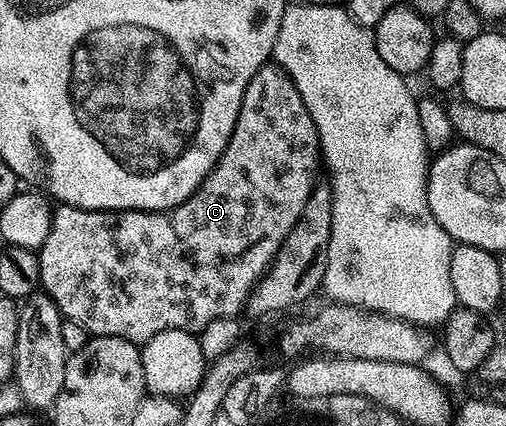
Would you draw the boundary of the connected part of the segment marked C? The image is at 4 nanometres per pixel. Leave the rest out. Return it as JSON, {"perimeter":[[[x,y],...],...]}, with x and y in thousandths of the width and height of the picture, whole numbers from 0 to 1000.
{"perimeter":[[[530,148],[518,153],[508,167],[508,176],[500,176],[500,185],[492,185],[492,204],[484,204],[484,223],[476,232],[476,261],[468,270],[468,289],[460,298],[460,317],[453,326],[453,336],[445,345],[445,354],[437,364],[437,373],[425,380],[421,401],[413,413],[401,423],[401,430],[389,439],[385,448],[370,455],[370,465],[358,474],[350,486],[340,491],[162,491],[160,486],[144,486],[142,481],[126,481],[123,477],[107,484],[101,502],[101,531],[97,533],[97,552],[89,552],[89,570],[73,592],[77,599],[77,667],[83,685],[91,688],[107,716],[117,723],[117,737],[123,739],[126,754],[142,754],[152,758],[158,768],[168,768],[168,777],[180,791],[237,791],[249,800],[259,800],[271,812],[289,810],[294,796],[302,796],[302,786],[318,786],[318,777],[334,777],[336,772],[356,772],[368,782],[391,784],[393,775],[405,768],[405,758],[421,758],[421,749],[437,749],[439,744],[472,744],[488,723],[488,707],[494,704],[496,690],[504,681],[504,671],[518,657],[522,643],[536,629],[536,615],[542,613],[543,601],[551,596],[551,585],[563,570],[563,561],[579,542],[583,526],[595,514],[595,495],[603,495],[603,477],[611,477],[615,453],[621,448],[626,418],[623,413],[634,401],[634,352],[630,345],[630,319],[626,317],[626,298],[619,289],[619,279],[611,270],[611,261],[603,251],[603,242],[595,232],[595,223],[587,214],[587,204],[579,195],[579,185],[571,185],[571,176],[563,164],[547,150]]]}

